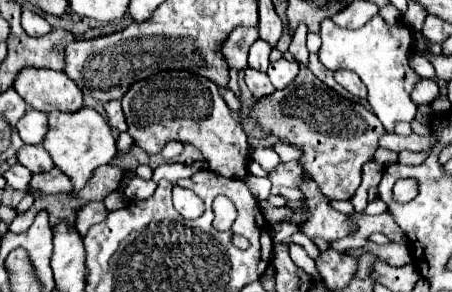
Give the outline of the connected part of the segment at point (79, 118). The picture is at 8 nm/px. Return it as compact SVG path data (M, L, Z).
M84 107L76 113L56 113L54 111L48 115L48 125L50 125L50 131L44 139L44 149L50 153L54 165L70 177L74 192L77 193L90 179L96 167L112 161L116 153L116 139L112 135L112 127L100 113L96 113L90 107Z

